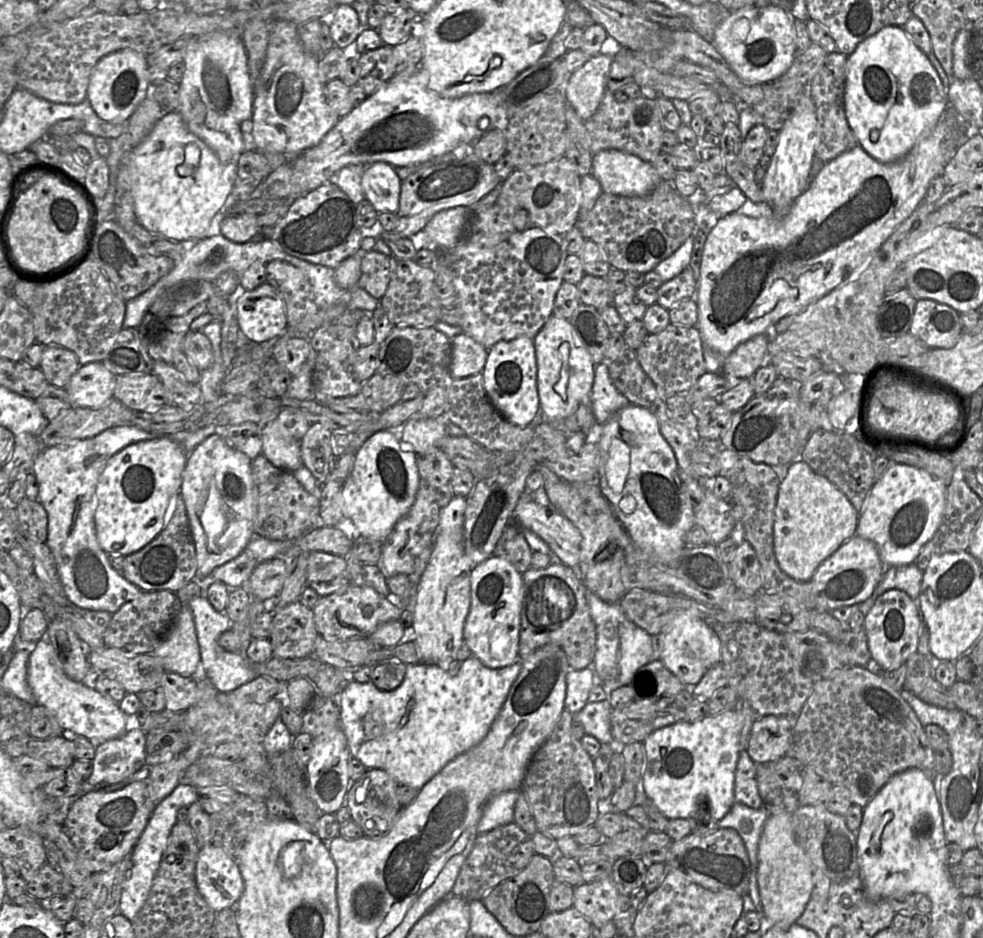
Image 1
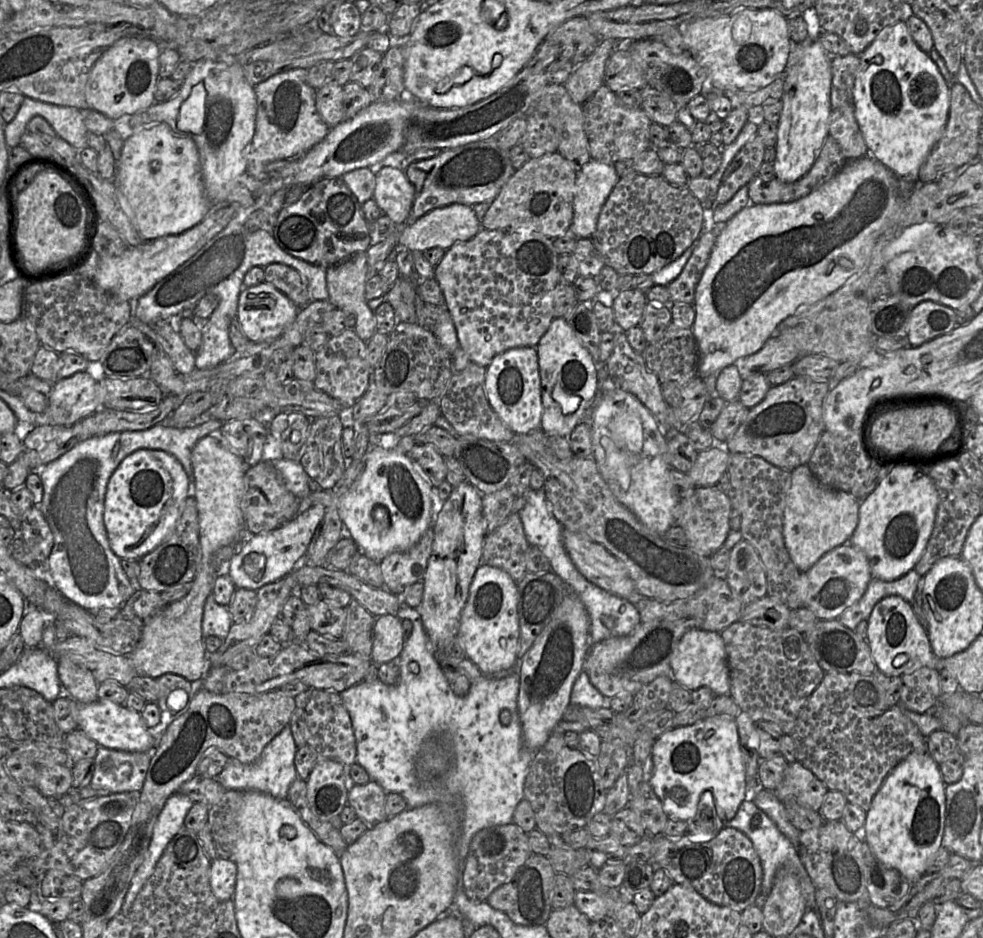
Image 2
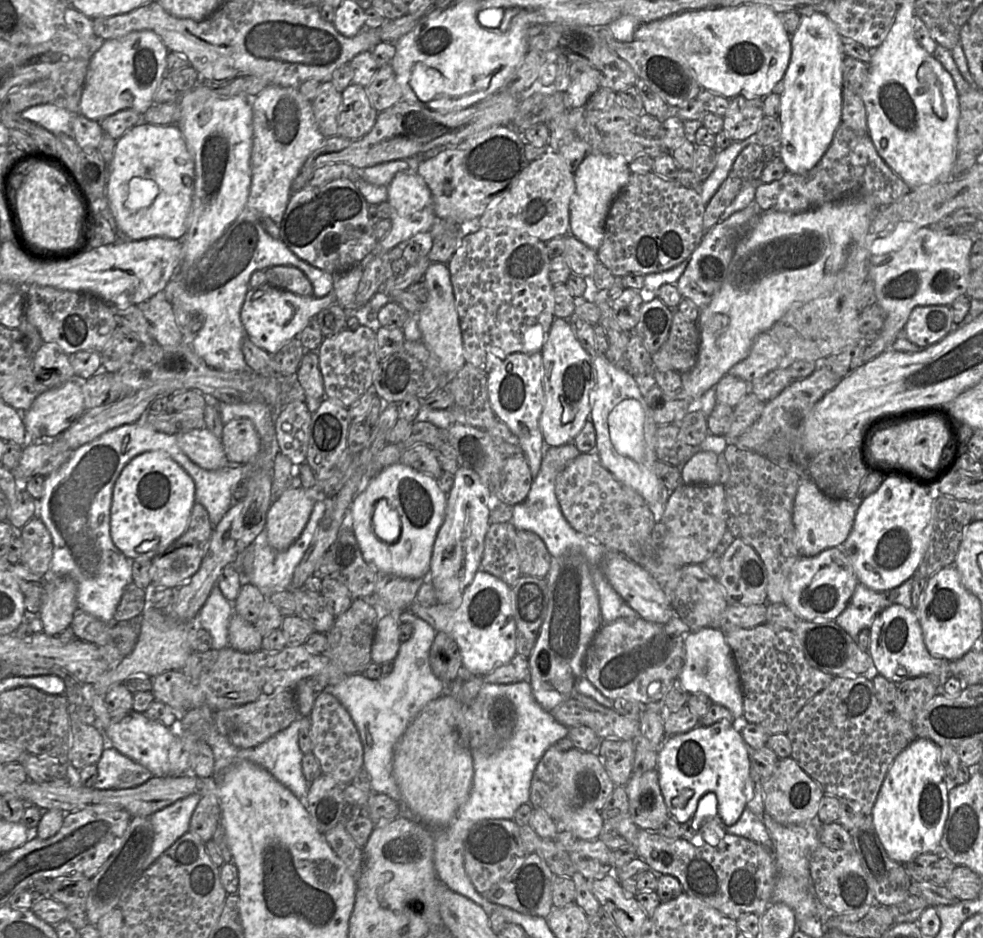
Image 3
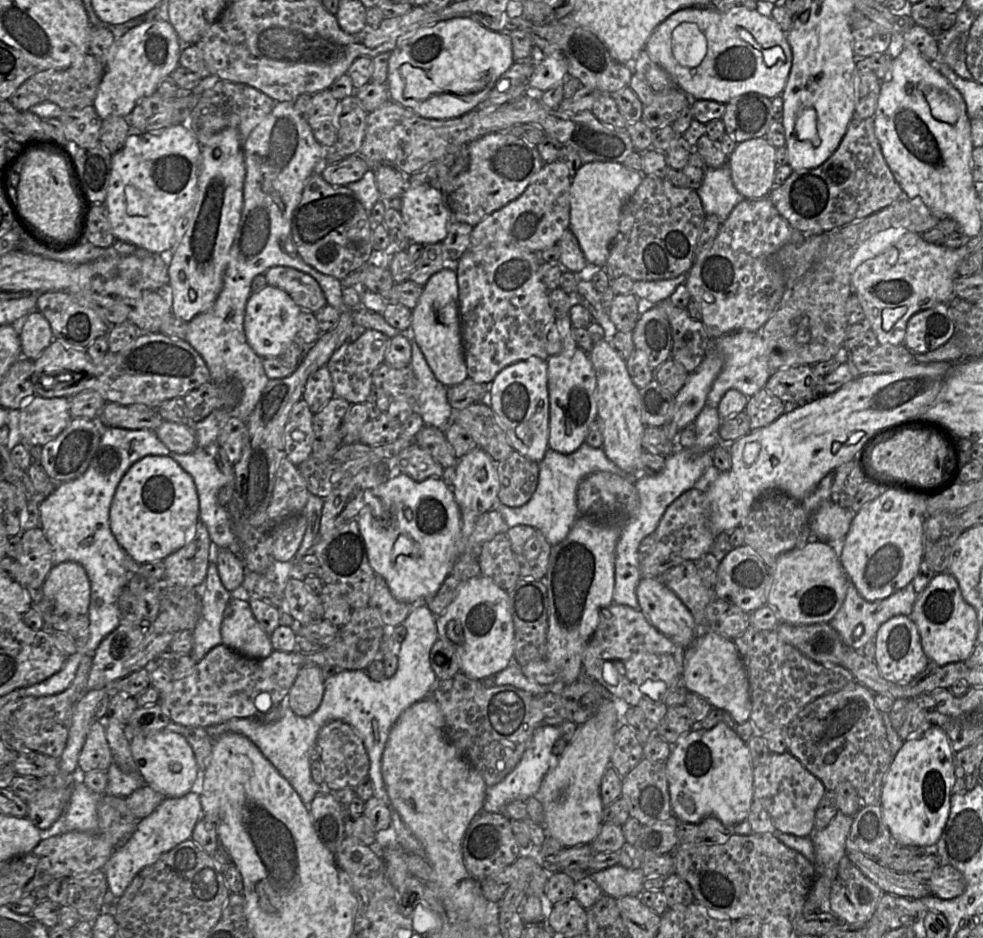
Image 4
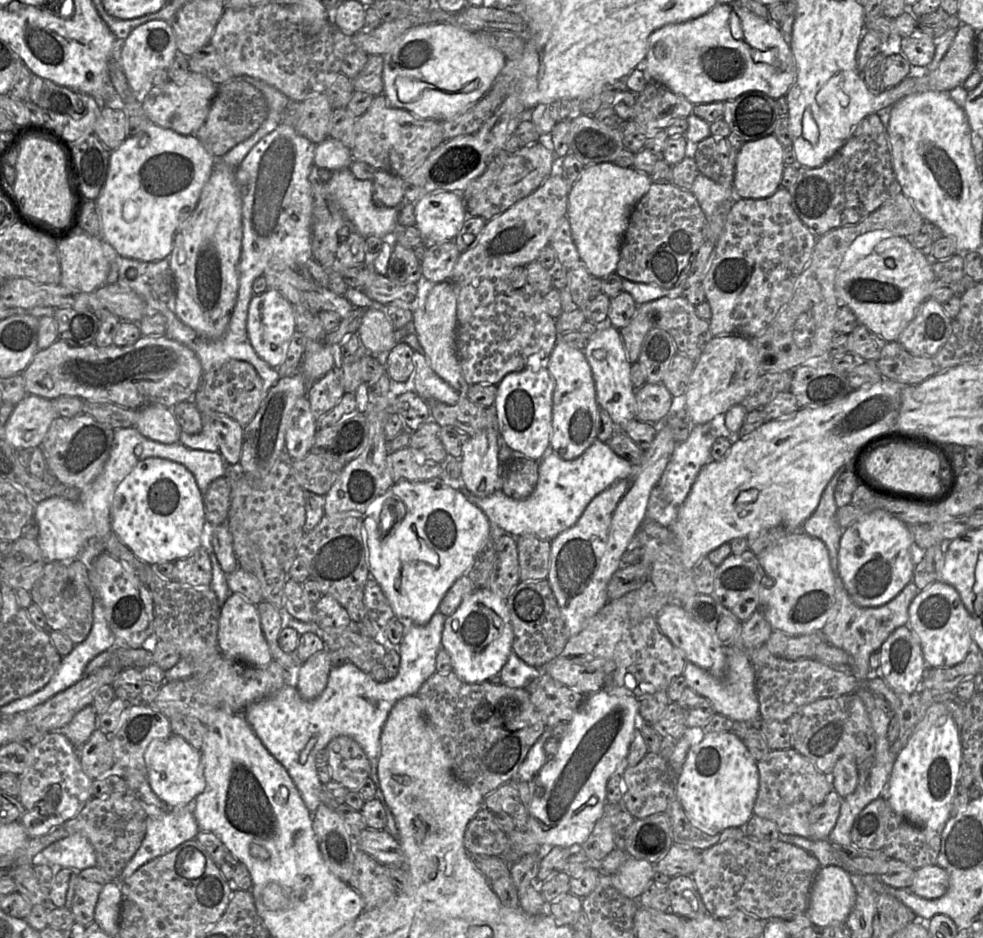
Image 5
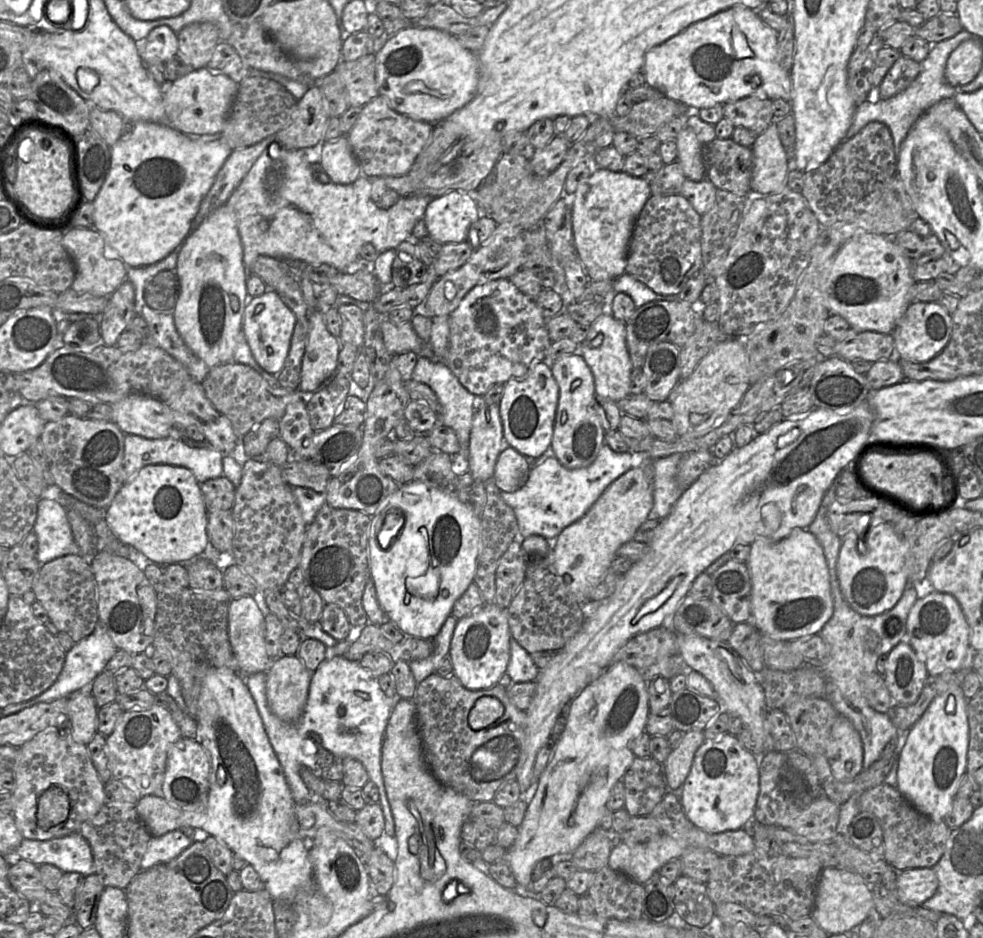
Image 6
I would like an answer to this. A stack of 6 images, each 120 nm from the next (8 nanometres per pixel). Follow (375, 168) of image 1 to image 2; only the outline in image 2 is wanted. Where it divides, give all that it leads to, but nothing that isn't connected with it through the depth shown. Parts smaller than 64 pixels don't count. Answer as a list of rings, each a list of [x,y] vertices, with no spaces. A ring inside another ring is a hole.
[[[392,166],[377,167],[373,199],[395,225],[406,222],[415,197],[415,187],[403,170]]]

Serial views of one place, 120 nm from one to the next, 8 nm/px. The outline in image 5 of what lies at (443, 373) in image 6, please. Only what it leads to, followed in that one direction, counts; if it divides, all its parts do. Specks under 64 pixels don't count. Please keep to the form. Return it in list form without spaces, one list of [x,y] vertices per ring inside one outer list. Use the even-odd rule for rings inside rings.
[[[413,353],[414,373],[405,382],[390,381],[390,390],[397,395],[413,391],[423,400],[435,399],[447,405],[455,405],[460,397],[457,390],[441,379],[431,368],[424,354]]]

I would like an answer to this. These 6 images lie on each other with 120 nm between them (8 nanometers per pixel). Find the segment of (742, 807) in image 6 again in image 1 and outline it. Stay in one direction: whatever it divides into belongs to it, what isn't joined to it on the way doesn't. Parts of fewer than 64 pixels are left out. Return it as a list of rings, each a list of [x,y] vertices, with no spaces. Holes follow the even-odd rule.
[[[735,709],[716,716],[708,716],[696,722],[679,722],[660,728],[651,733],[643,742],[645,748],[645,765],[642,773],[644,793],[669,820],[702,820],[702,802],[711,818],[720,821],[730,811],[735,801],[735,771],[739,758],[739,741],[744,724],[741,712]]]

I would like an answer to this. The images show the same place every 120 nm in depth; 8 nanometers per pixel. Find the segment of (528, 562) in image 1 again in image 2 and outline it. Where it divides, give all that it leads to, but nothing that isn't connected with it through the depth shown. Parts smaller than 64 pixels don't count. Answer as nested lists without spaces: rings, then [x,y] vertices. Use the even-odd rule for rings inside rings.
[[[512,513],[505,523],[487,534],[482,563],[504,570],[518,583],[527,573],[529,549],[521,518]]]

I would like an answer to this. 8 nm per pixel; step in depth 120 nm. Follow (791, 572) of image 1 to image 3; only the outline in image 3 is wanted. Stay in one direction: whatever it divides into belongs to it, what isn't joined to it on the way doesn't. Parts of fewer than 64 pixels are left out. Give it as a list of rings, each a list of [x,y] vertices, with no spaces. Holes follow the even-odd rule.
[[[803,474],[793,506],[795,546],[800,555],[813,557],[828,548],[841,547],[853,528],[856,511],[857,507],[850,500],[826,496],[809,476]]]

